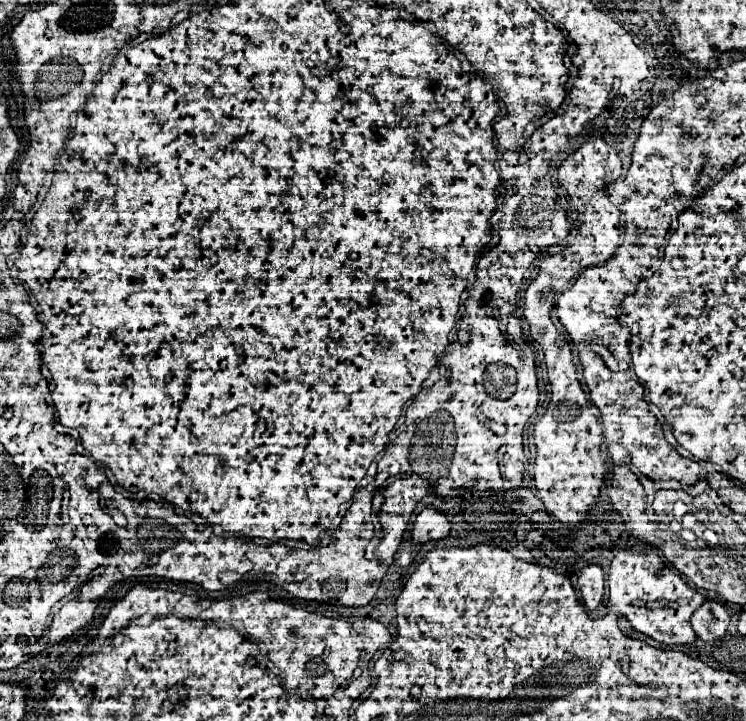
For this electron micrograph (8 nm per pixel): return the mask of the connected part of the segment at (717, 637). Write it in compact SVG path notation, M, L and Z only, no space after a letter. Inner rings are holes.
M705 601L693 615L693 629L701 641L721 641L729 627L729 615L717 601Z

